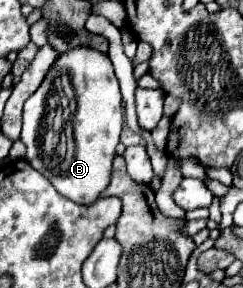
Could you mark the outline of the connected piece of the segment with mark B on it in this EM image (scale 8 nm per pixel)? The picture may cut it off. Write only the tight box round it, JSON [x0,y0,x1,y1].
[21,46,123,206]

